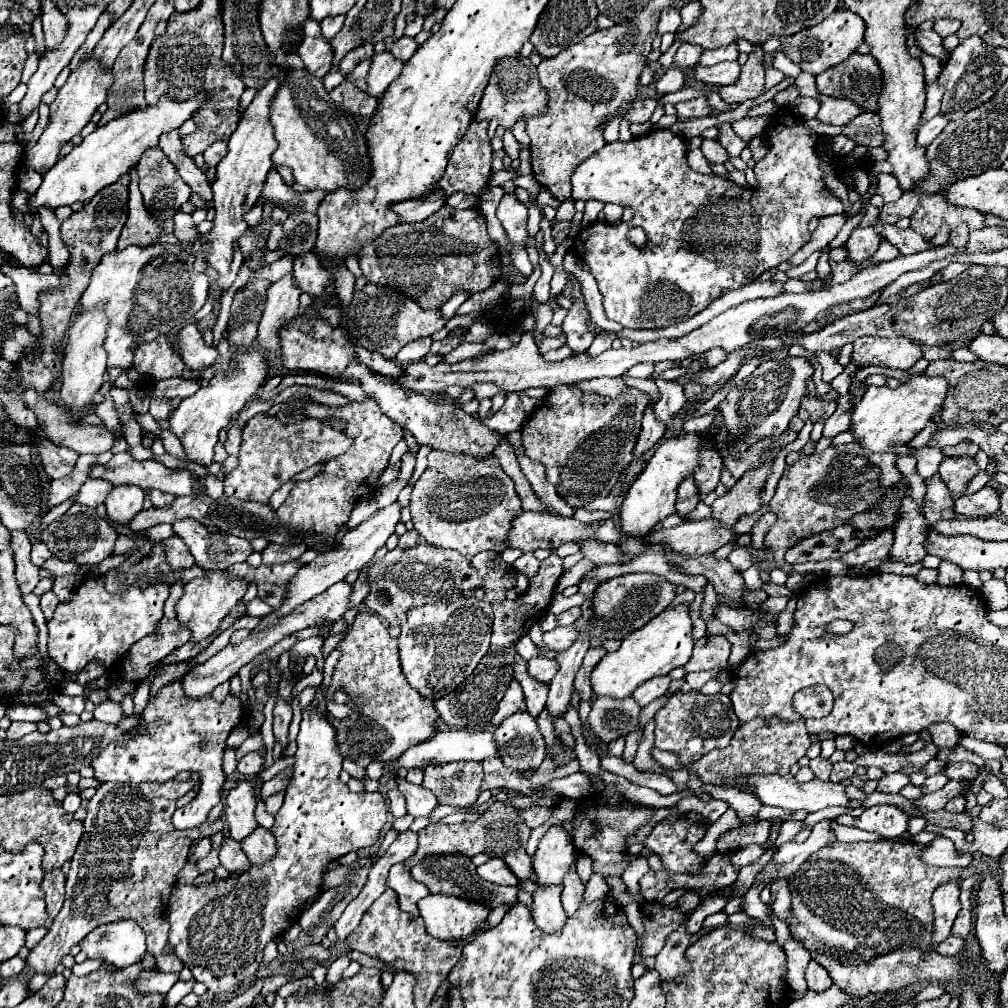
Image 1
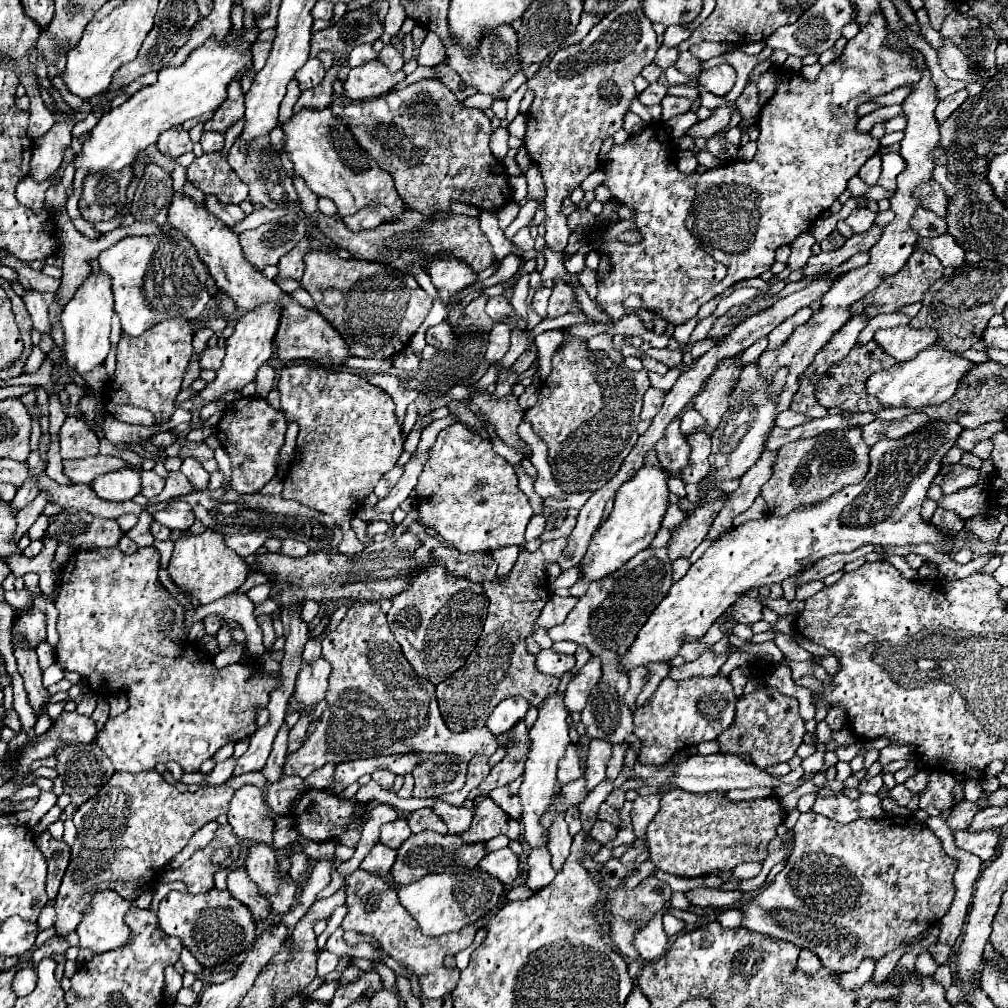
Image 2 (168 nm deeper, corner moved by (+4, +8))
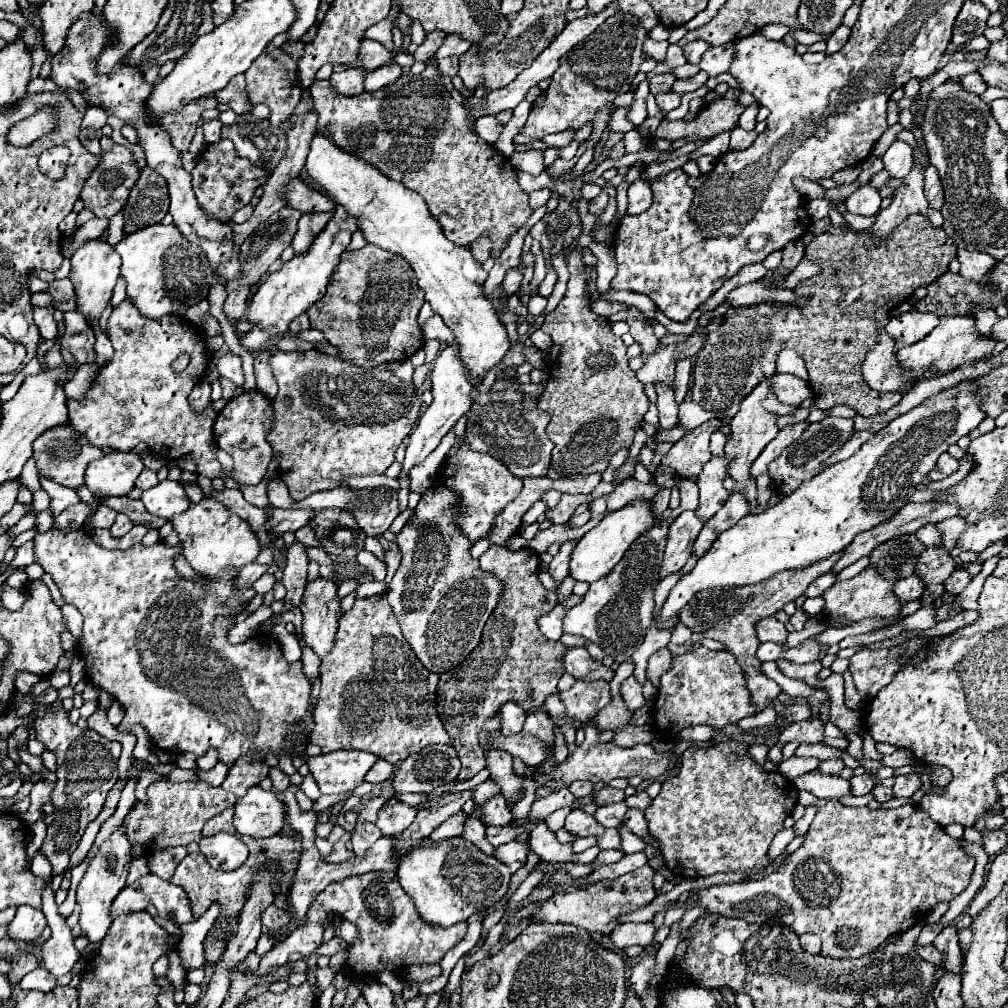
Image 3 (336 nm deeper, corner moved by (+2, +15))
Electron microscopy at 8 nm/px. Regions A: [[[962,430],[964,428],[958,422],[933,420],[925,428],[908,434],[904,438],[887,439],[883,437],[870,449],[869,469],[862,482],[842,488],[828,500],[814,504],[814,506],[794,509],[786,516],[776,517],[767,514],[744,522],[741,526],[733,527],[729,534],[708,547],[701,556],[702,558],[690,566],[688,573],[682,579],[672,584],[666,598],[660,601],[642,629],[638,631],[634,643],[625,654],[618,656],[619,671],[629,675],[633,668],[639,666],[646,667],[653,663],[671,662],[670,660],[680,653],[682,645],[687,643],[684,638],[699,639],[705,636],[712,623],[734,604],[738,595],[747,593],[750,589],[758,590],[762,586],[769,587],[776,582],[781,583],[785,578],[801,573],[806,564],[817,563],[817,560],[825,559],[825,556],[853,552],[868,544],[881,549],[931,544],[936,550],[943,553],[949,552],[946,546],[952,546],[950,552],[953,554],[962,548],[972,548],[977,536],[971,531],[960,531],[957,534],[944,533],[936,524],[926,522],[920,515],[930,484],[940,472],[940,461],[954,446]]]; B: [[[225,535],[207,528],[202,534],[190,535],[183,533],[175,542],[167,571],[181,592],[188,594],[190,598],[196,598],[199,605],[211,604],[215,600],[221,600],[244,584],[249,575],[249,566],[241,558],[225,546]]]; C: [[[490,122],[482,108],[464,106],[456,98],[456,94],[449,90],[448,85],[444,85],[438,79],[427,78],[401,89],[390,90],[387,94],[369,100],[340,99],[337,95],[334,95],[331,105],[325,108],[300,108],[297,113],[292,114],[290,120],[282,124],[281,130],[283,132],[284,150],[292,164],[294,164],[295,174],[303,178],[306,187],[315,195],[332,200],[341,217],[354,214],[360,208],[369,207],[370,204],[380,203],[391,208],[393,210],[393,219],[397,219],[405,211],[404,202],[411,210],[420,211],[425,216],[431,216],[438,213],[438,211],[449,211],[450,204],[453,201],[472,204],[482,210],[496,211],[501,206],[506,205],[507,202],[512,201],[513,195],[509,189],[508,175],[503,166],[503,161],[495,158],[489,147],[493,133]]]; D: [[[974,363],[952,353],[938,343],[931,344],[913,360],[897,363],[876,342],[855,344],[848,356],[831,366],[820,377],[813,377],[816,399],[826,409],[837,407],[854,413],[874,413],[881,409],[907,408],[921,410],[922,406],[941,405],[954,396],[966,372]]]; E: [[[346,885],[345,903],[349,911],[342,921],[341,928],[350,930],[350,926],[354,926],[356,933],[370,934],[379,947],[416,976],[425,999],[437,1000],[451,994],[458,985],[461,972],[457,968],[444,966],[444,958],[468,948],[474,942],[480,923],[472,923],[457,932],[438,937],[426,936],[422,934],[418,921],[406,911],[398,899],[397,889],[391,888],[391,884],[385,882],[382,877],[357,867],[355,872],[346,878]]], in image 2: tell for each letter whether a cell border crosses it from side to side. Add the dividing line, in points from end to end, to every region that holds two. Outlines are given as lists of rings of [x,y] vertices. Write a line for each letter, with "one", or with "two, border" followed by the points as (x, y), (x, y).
A: one
B: one
C: two, border (331, 105), (333, 113), (344, 122), (358, 144), (391, 176), (393, 185), (403, 202)
D: two, border (897, 363), (875, 371), (865, 382), (865, 390), (878, 400), (882, 408)
E: one

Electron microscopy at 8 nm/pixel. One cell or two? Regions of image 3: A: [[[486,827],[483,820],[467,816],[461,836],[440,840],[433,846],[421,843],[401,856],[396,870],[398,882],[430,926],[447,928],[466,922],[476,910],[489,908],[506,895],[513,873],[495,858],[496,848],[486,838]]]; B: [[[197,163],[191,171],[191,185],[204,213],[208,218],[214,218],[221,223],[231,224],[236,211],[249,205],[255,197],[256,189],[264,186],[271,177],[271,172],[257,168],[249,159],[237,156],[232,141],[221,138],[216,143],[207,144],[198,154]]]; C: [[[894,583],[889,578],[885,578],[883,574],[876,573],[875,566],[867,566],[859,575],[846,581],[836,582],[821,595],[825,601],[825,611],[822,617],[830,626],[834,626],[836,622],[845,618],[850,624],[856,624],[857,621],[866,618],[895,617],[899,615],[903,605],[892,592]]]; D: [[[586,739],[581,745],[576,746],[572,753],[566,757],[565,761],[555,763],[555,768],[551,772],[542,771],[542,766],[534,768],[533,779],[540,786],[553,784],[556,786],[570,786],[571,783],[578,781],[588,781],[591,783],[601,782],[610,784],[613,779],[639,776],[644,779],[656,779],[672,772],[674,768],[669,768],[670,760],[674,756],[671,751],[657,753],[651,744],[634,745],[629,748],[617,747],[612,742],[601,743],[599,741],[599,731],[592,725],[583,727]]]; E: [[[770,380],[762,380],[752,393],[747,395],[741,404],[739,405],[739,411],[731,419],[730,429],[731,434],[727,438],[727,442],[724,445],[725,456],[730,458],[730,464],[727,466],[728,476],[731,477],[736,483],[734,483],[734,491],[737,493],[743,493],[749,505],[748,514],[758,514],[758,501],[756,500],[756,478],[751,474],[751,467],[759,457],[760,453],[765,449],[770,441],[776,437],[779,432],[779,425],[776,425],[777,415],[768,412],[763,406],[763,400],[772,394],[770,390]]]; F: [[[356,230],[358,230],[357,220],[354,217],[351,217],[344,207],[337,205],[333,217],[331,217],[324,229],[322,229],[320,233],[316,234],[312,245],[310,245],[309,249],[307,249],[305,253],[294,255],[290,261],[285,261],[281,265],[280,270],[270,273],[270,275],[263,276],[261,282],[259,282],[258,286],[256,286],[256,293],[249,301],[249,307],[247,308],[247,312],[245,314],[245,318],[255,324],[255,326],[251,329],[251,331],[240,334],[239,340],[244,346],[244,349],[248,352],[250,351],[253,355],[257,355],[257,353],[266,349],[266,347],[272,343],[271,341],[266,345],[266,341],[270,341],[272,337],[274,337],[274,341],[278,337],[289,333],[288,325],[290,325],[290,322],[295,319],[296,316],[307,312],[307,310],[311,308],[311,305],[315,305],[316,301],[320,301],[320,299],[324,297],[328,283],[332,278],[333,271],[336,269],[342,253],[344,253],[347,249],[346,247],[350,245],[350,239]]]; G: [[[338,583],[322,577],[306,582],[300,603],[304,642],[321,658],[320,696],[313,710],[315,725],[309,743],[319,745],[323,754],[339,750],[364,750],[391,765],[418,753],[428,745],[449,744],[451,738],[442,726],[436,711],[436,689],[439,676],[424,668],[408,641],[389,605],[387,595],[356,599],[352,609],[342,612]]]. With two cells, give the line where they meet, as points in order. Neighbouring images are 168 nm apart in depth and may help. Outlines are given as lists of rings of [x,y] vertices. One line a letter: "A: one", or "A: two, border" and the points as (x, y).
A: two, border (460, 836), (470, 840), (482, 852), (494, 856)
B: one
C: one
D: one
E: one
F: one
G: two, border (343, 612), (338, 620), (332, 646), (327, 654), (321, 658)

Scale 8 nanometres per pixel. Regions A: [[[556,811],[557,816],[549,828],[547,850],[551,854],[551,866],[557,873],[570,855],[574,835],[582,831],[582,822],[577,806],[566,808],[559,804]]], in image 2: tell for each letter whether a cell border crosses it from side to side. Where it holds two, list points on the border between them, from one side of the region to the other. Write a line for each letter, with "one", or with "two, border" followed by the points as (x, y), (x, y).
A: two, border (567, 808), (563, 813), (563, 820), (568, 827), (568, 831), (573, 836)

